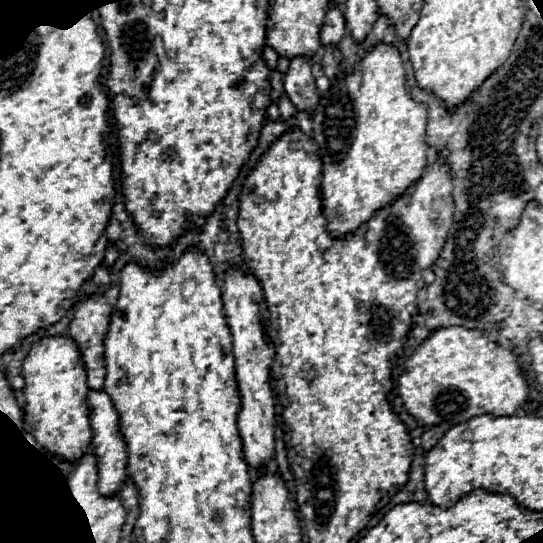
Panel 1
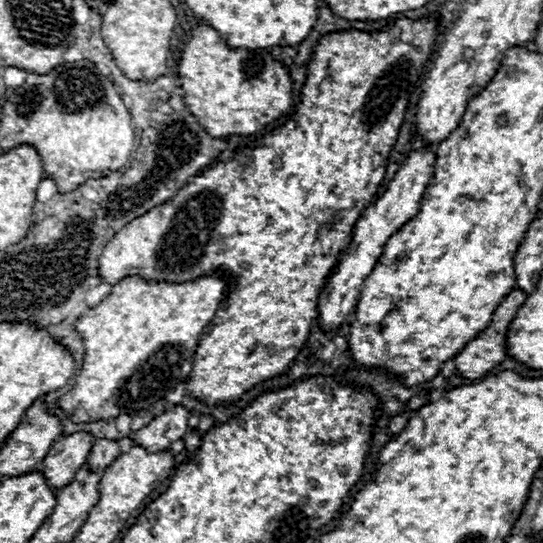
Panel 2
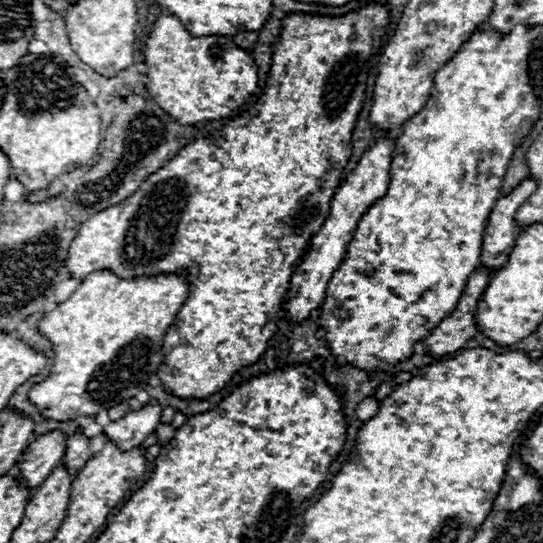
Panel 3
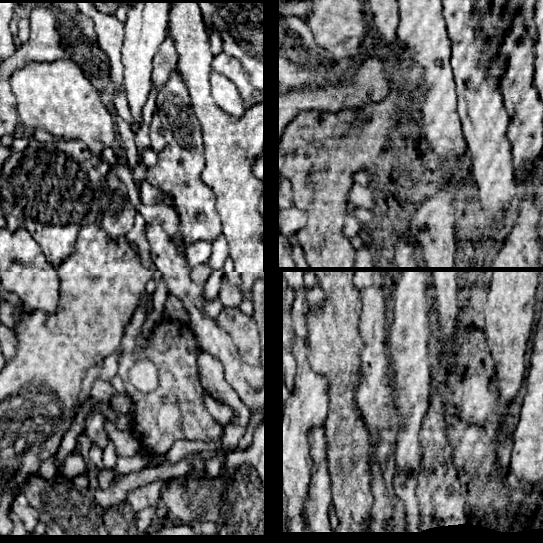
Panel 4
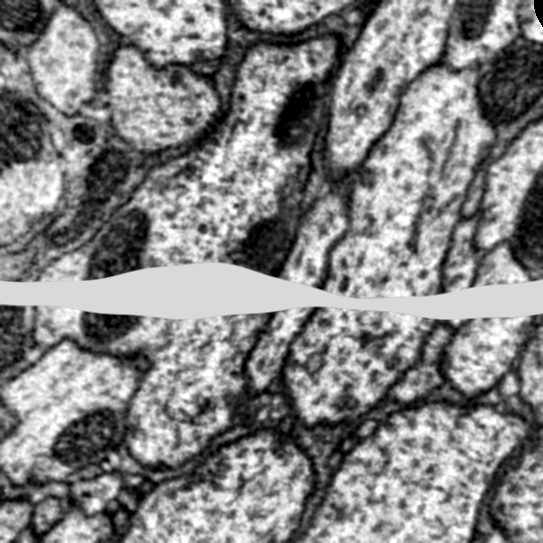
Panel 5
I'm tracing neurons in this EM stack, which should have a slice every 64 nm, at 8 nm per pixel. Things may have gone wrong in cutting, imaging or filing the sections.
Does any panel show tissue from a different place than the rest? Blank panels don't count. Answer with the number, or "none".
4

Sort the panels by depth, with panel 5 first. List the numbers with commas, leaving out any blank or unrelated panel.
5, 3, 2, 1

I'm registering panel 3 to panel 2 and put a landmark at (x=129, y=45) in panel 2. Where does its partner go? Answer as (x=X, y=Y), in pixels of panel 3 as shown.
(x=92, y=33)

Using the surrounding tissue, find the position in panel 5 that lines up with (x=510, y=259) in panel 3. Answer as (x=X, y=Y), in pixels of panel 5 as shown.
(x=478, y=275)

